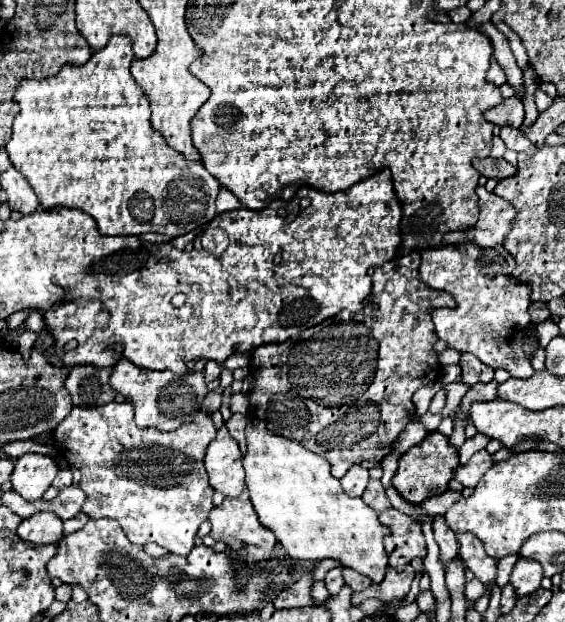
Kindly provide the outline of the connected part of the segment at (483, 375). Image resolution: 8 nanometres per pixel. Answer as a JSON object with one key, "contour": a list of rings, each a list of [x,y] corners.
{"contour":[[[463,353],[461,355],[461,361],[459,361],[459,367],[461,367],[461,383],[465,385],[475,385],[475,383],[489,383],[493,381],[493,369],[483,365],[477,357],[471,357],[469,353]]]}

